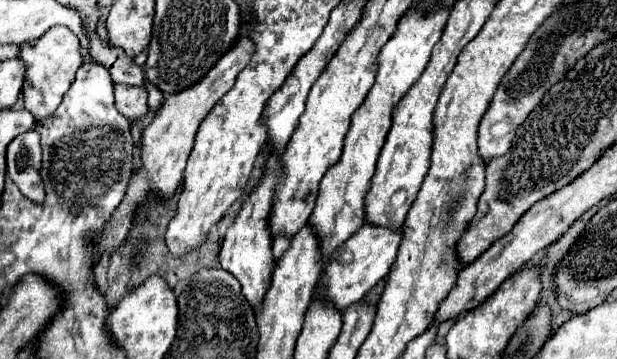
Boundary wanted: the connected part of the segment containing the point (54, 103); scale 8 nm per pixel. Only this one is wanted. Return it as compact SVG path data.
M50 28L42 38L34 42L26 42L20 50L20 60L26 64L26 76L24 76L24 86L22 86L22 96L24 96L24 110L32 112L32 116L42 122L48 116L56 112L60 106L64 94L68 92L76 70L84 64L84 58L80 54L80 40L68 30L68 28Z

